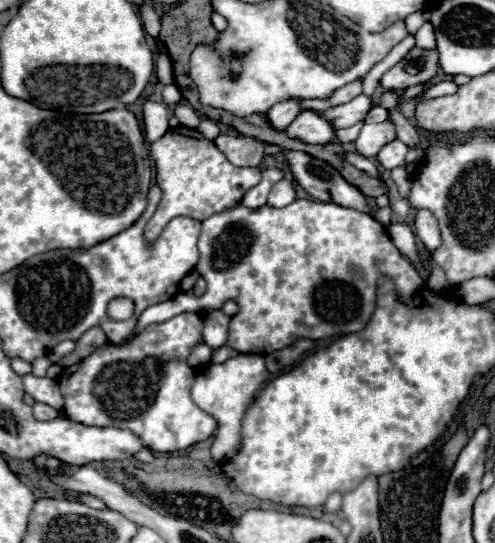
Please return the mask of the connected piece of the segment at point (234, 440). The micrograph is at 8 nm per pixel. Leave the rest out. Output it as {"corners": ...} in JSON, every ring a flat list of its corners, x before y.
{"corners":[[239,354,237,358,229,358,223,364,211,364,197,374,197,380,191,388,191,398,201,410,205,410,219,422,217,438,211,446,211,456,217,464,223,464,225,460,229,460,229,456,237,454,237,448,241,448,241,420,245,416,245,408,253,404,255,394,267,380,267,376,269,372,261,354]]}

